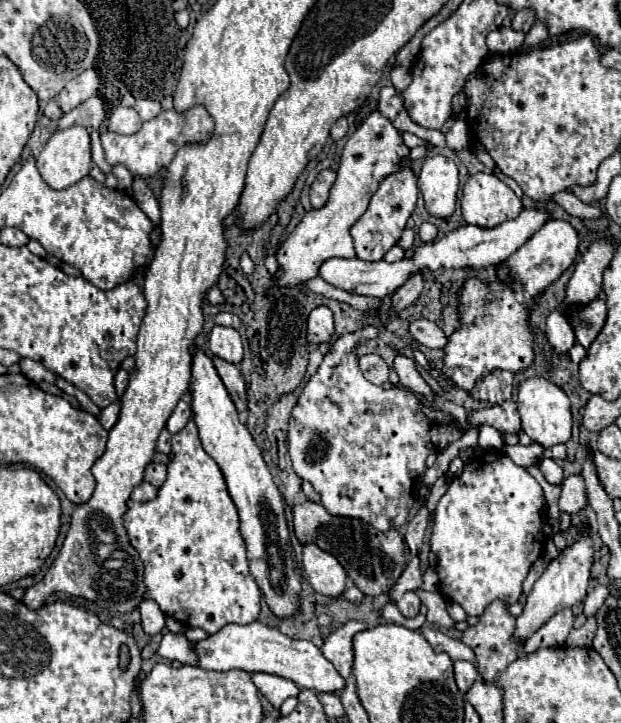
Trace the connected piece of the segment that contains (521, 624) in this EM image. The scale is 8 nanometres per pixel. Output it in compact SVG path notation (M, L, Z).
M583 535L575 545L565 547L559 553L559 557L553 559L549 563L549 567L543 571L543 575L535 581L531 593L527 595L523 613L517 617L513 641L517 641L517 643L527 641L555 613L559 613L561 609L567 609L567 607L573 607L573 605L581 603L583 597L587 595L587 585L591 581L591 565L593 565L593 545L591 545L591 537L589 535Z

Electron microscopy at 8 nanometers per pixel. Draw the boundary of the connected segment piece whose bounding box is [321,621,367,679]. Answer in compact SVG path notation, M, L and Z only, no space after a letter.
M349 621L323 639L321 651L325 659L329 659L345 679L351 675L353 667L353 635L363 629L367 629L363 621Z

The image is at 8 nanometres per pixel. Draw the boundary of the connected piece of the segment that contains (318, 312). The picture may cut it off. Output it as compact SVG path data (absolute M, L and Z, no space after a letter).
M315 307L307 321L307 341L321 345L333 335L333 315L329 307Z

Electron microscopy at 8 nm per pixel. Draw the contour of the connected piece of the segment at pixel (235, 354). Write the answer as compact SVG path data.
M215 325L209 335L209 349L211 349L211 355L225 359L233 365L239 365L243 359L241 335L239 335L239 331L235 331L231 327Z

